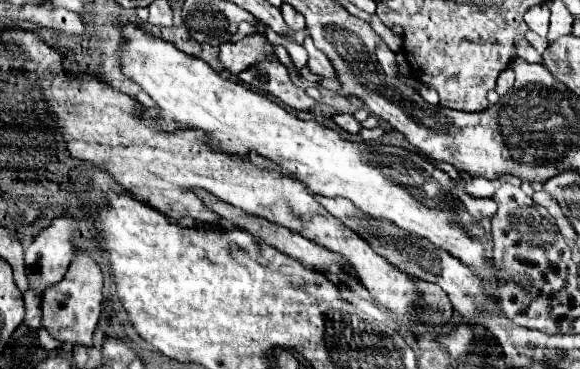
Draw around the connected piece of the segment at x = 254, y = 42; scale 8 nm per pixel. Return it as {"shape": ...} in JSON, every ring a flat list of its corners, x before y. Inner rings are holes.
{"shape":[[259,33,247,35,241,41,225,41,219,47,219,61,225,67,225,71,239,75,243,67,249,67,259,59,259,55,271,53,269,47,263,47,263,37]]}

